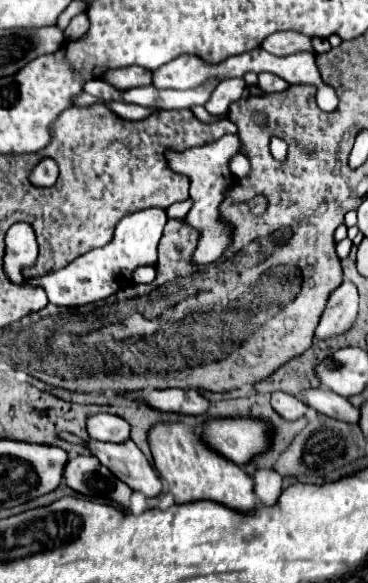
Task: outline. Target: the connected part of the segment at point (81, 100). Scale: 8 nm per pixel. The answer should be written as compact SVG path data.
M80 92L78 96L74 96L74 98L72 98L72 102L74 102L74 106L78 106L78 108L88 108L88 106L98 104L98 102L100 102L100 98L90 96L90 94L86 94L86 92Z

